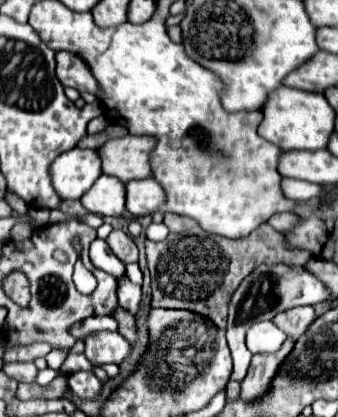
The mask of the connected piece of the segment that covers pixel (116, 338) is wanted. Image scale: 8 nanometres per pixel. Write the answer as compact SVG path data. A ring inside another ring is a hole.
M97 330L85 338L85 356L93 366L101 364L121 364L131 352L131 344L117 332Z

